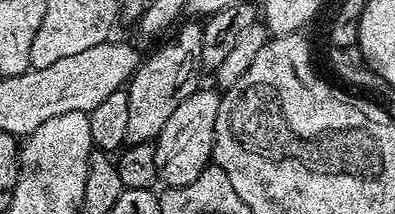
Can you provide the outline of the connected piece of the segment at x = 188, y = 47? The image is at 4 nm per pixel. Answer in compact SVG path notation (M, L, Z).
M199 23L179 25L180 33L169 44L164 44L152 57L145 59L126 85L130 98L130 119L126 126L127 143L146 144L155 141L162 126L170 122L170 114L190 98L201 87L203 27Z

